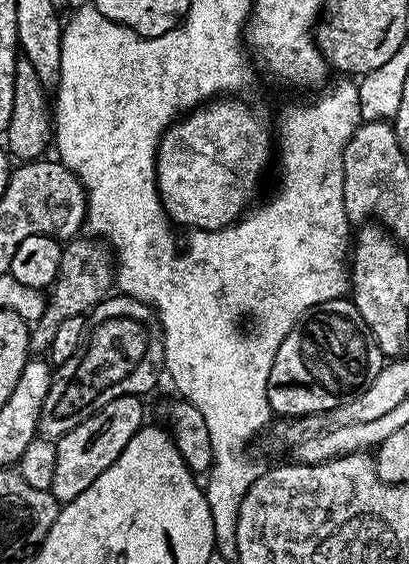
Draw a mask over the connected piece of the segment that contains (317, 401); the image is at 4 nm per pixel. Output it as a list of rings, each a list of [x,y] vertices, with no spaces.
[[[351,300],[327,301],[317,305],[311,313],[296,322],[296,326],[282,339],[282,347],[274,355],[274,367],[270,367],[268,380],[268,403],[278,418],[299,419],[312,413],[328,413],[345,405],[374,383],[378,371],[386,364],[384,352],[378,347],[370,327],[358,315],[358,307]]]

